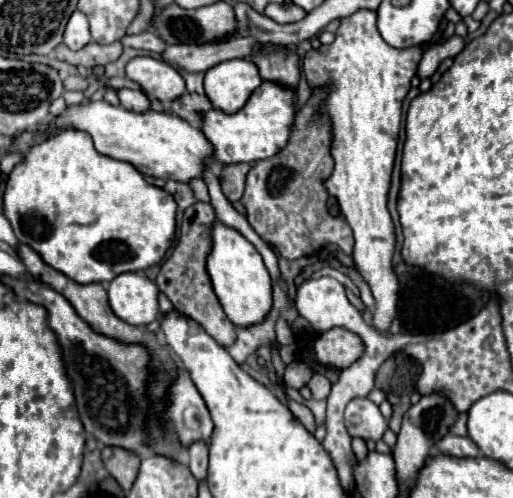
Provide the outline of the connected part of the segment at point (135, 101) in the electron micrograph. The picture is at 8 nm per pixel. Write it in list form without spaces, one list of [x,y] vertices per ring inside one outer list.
[[[121,88],[119,90],[119,100],[121,100],[123,108],[127,108],[131,112],[137,112],[137,114],[147,112],[149,106],[151,106],[151,102],[149,102],[149,98],[147,98],[145,92],[131,90],[131,88]]]

